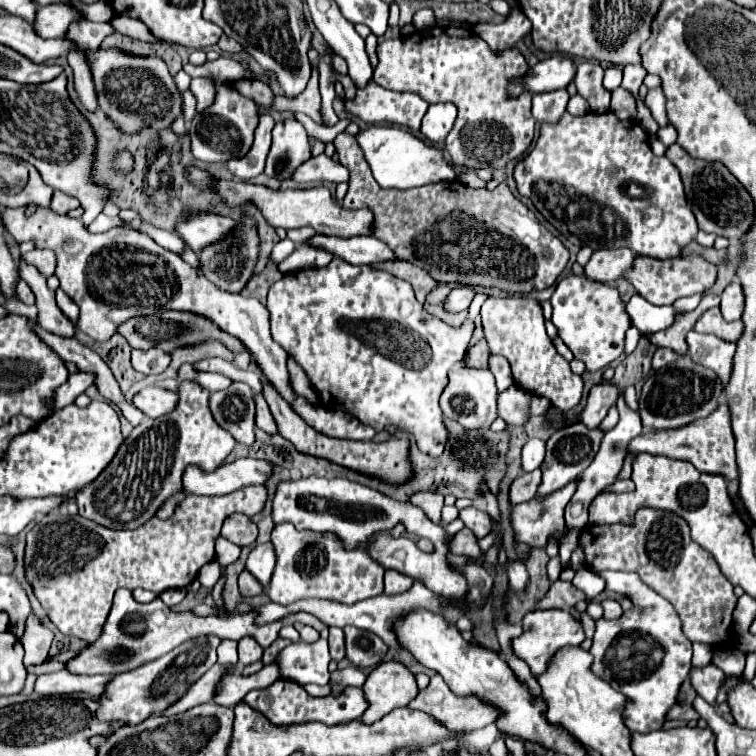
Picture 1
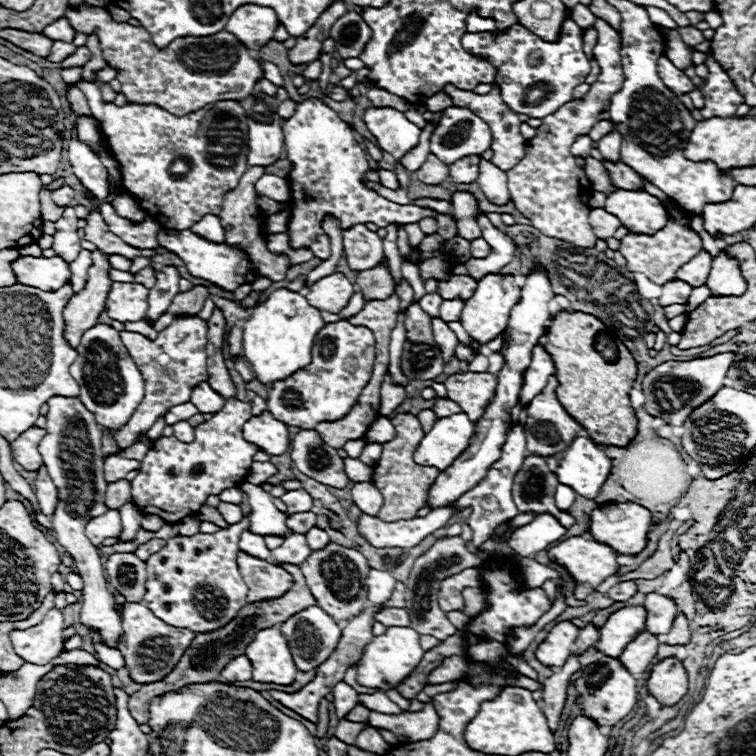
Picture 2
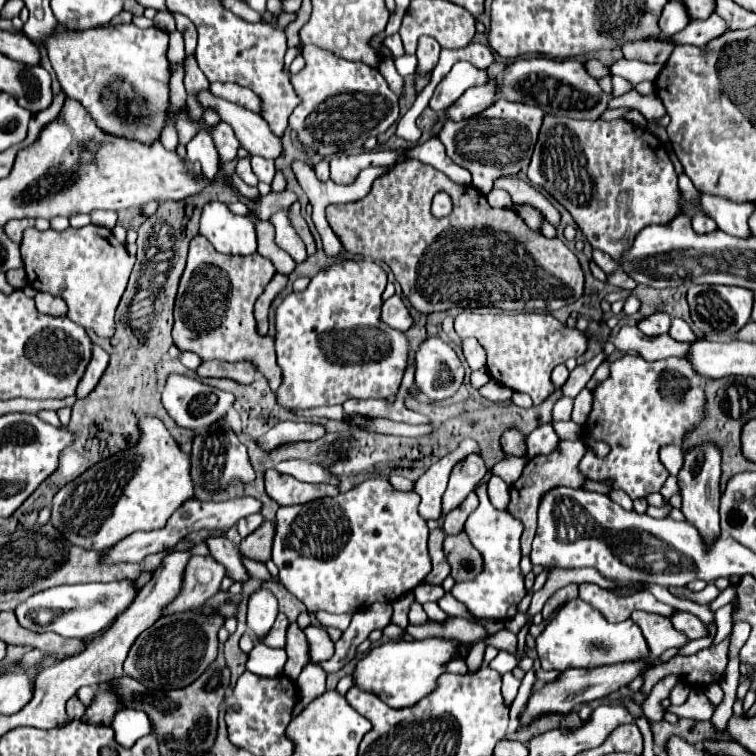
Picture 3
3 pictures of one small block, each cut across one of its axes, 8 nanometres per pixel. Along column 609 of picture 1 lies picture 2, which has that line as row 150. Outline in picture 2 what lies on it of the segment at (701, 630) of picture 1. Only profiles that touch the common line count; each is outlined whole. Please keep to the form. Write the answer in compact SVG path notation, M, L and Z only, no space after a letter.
M596 20L598 42L594 46L594 56L600 64L600 76L590 84L590 92L582 100L572 100L558 108L558 112L546 116L542 126L536 128L538 134L526 142L524 160L510 168L508 174L508 192L514 206L530 220L534 228L550 238L562 238L580 248L592 248L596 236L588 222L590 214L590 180L570 154L570 146L580 134L588 134L592 126L600 120L608 120L608 108L612 94L620 90L624 82L622 64L620 64L620 32L614 30L606 20Z

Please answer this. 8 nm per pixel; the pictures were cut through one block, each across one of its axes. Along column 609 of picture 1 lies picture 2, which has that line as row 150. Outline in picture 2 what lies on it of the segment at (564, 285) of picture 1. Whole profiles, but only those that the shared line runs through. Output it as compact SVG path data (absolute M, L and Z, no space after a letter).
M306 98L296 104L296 112L282 124L286 158L290 160L290 222L286 234L290 236L292 248L310 248L312 254L320 260L330 256L330 240L322 230L324 216L334 216L342 230L352 228L354 224L374 222L378 228L388 224L412 224L422 218L434 218L438 232L444 240L456 236L456 222L452 214L438 214L432 208L420 208L414 204L396 204L366 188L362 182L366 170L370 170L366 152L354 138L354 130L348 122L340 120L338 114L324 104L320 98Z

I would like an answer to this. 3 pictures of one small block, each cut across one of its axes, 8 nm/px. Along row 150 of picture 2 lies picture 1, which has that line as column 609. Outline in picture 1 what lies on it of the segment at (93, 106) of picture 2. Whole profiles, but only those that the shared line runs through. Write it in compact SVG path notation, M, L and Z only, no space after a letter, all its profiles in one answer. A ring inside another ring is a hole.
M564 112L558 122L542 124L540 138L532 152L514 166L516 188L522 196L530 198L536 210L574 246L590 246L592 250L628 246L640 256L660 260L676 258L680 256L680 250L696 236L698 224L688 208L676 166L672 166L666 156L654 156L646 140L648 134L636 120L618 120L612 112L590 112L584 116ZM648 204L658 204L666 214L664 222L656 230L646 228L642 222L642 212Z

